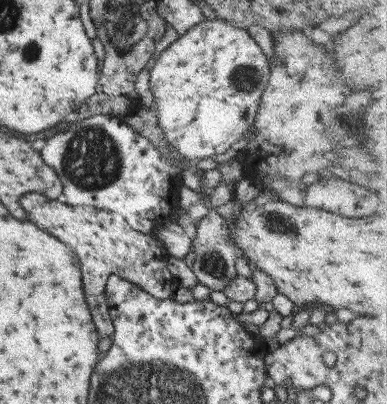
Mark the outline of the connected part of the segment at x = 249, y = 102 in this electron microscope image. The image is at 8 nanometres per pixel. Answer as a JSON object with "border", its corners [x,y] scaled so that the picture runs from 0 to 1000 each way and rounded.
{"border":[[[558,45],[553,52],[522,50],[442,106],[401,151],[385,183],[398,235],[393,260],[403,267],[424,344],[481,394],[509,401],[589,374],[654,309],[700,163],[677,119],[636,74]]]}

